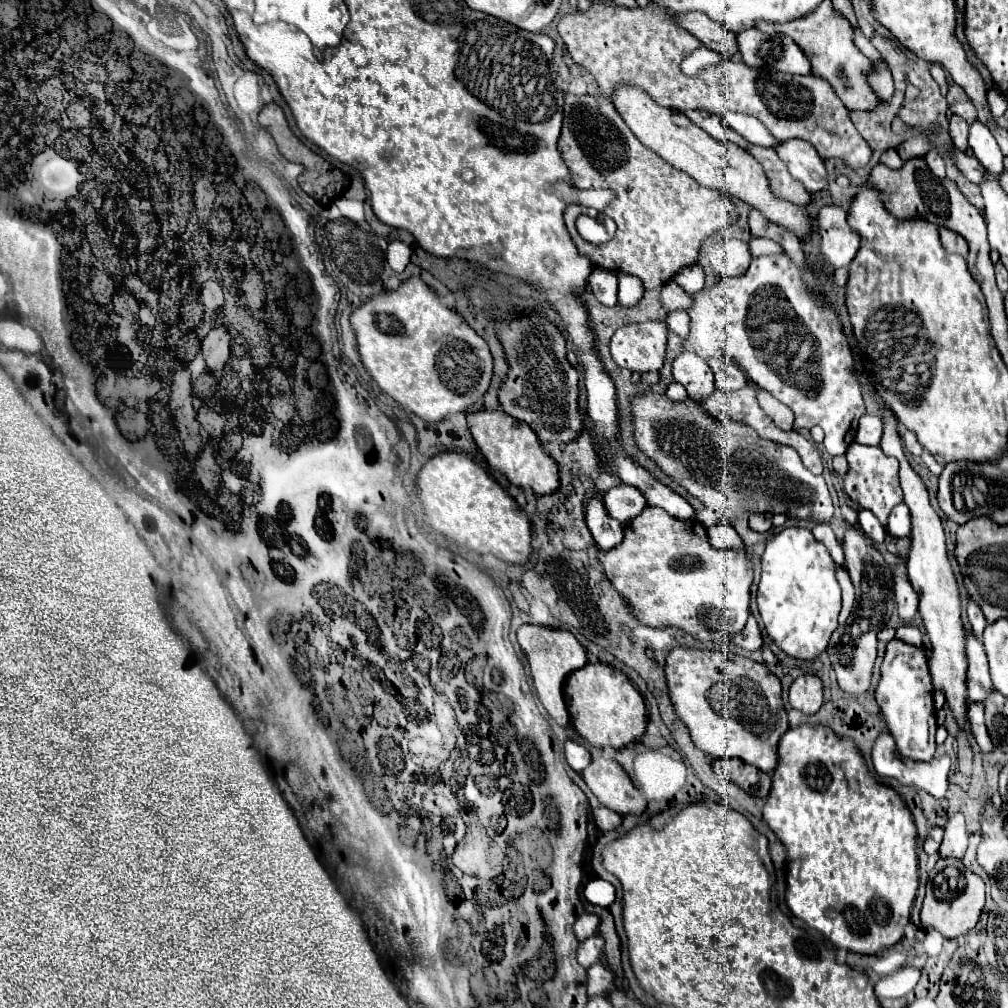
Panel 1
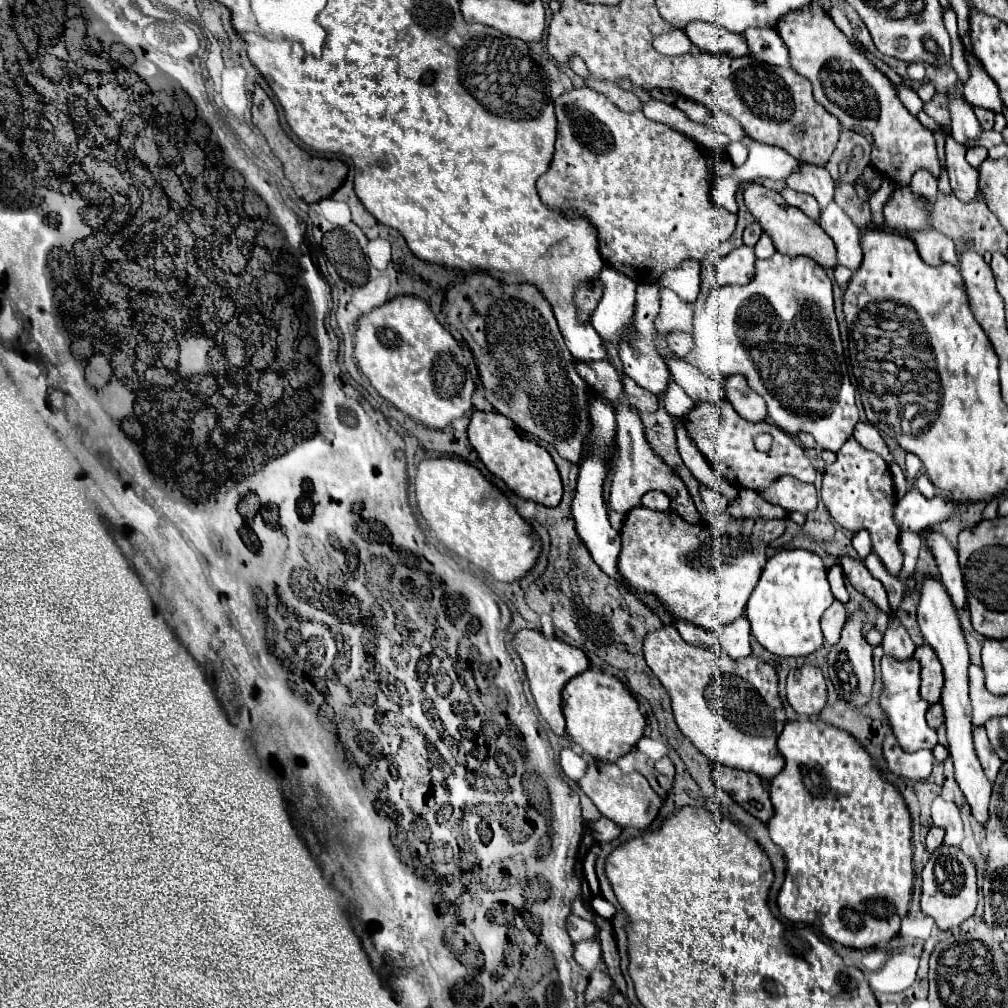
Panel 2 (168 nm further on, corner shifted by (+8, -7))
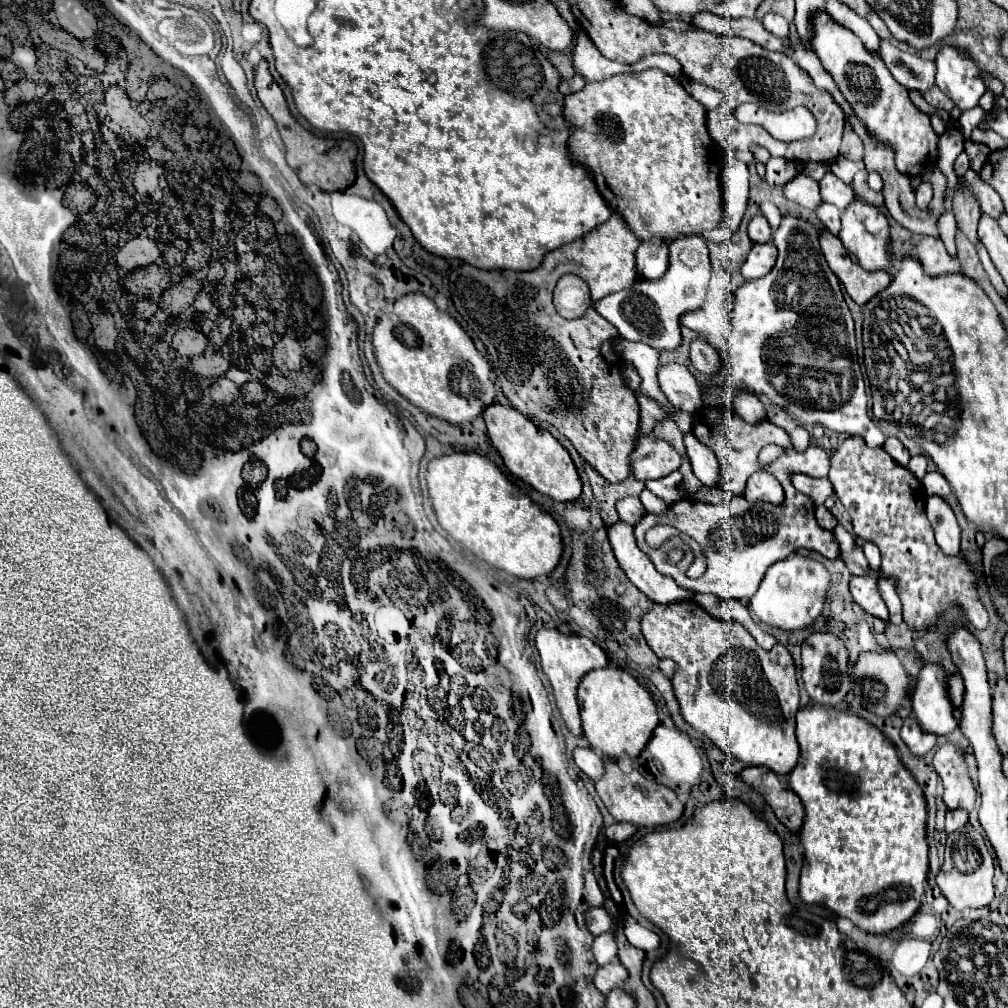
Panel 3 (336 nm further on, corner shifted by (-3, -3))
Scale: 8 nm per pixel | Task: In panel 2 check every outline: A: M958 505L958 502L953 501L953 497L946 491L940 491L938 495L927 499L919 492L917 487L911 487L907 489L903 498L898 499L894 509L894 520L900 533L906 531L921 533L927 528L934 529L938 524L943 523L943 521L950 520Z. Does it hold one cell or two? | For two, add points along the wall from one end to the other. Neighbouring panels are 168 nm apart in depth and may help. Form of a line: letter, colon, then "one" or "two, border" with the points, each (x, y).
A: one

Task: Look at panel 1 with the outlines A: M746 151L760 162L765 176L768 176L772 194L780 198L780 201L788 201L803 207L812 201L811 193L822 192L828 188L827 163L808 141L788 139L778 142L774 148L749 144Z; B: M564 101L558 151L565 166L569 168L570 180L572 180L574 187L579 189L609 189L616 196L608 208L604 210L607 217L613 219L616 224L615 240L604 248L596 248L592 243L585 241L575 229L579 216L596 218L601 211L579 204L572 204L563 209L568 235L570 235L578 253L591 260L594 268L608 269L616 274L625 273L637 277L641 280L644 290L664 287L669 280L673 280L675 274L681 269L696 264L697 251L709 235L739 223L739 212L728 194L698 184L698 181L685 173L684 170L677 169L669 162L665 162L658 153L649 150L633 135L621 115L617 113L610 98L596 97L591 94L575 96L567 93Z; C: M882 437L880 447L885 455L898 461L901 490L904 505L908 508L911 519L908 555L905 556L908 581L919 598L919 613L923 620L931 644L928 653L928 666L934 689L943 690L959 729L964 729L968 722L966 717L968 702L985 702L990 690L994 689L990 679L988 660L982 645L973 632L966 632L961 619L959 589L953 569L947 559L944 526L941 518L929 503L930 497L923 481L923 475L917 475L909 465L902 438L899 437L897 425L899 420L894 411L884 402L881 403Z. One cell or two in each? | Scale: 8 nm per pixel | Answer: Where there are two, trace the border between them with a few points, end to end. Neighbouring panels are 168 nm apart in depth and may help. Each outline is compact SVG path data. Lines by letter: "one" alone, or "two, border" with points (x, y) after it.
A: two, border (774, 148), (774, 152), (788, 172), (811, 192)
B: one
C: two, border (966, 632), (963, 645), (966, 660), (965, 690), (968, 701)

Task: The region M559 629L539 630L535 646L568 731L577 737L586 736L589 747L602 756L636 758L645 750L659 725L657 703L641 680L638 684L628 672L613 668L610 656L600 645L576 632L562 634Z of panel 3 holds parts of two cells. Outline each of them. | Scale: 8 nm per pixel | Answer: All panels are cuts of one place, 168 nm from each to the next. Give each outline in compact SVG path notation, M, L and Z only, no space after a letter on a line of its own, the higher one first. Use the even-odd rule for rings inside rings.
M543 628L536 634L535 646L540 654L542 671L552 685L552 694L556 698L556 706L562 714L568 731L579 737L583 734L581 712L577 699L577 688L581 678L591 670L602 669L609 666L611 658L600 645L592 639L579 636L576 632L568 631L569 634L558 632L560 628Z
M610 663L602 669L591 670L580 680L577 699L582 731L590 743L589 747L602 756L613 759L627 756L634 759L645 750L654 729L659 725L657 703L641 680L638 684L638 680L632 678L628 672L613 666Z

